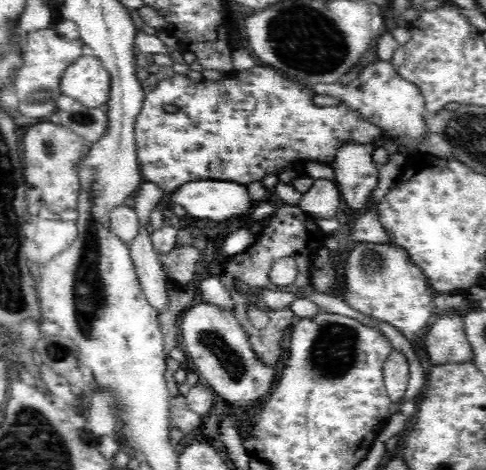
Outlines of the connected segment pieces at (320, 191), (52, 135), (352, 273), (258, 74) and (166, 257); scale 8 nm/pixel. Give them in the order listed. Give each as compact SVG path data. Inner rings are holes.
M327 179L314 180L310 195L304 194L299 208L315 219L335 216L339 201L336 199L339 187L336 182Z
M40 122L24 136L24 178L30 187L40 188L41 200L49 211L60 214L77 208L81 191L80 164L91 151L92 142L78 136L65 126Z
M372 242L358 243L349 253L346 260L344 272L344 301L356 311L360 311L368 318L386 321L395 326L412 344L416 335L427 326L428 318L432 314L432 307L435 306L433 298L436 294L428 285L429 281L424 271L418 268L409 257L405 248L396 244L376 244Z
M260 63L252 69L234 68L232 72L222 72L222 76L218 76L218 81L207 80L201 75L191 72L188 72L186 75L182 75L182 72L170 72L170 76L162 76L162 80L158 80L155 88L145 94L142 110L137 116L135 139L137 161L141 168L141 175L145 181L153 182L164 192L171 194L174 191L180 190L185 184L196 183L198 180L204 179L227 180L231 183L246 186L250 182L261 182L262 178L266 178L268 174L278 175L289 166L303 169L306 162L320 162L320 164L332 166L336 162L337 151L346 143L355 143L355 146L368 147L374 140L378 140L382 136L382 130L380 130L379 125L370 123L357 109L350 108L348 103L340 104L340 106L316 106L312 100L314 100L314 92L310 92L310 88L306 84L302 84L300 81L294 82L294 79L285 77L277 69Z
M193 246L172 248L168 254L160 254L159 260L166 278L179 284L193 280L196 262L202 258L202 250Z

